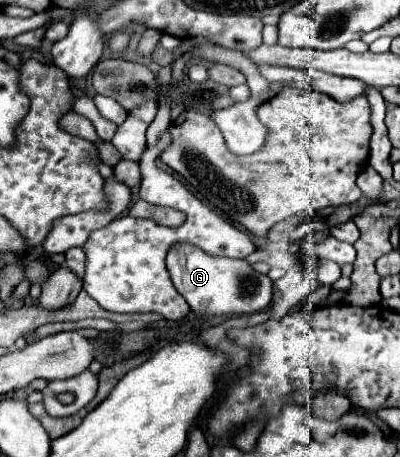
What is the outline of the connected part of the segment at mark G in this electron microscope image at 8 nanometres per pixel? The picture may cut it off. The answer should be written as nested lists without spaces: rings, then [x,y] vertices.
[[[175,244],[167,254],[167,270],[171,274],[173,286],[199,318],[253,314],[265,310],[271,302],[273,282],[265,274],[255,272],[245,260],[215,258],[209,254],[201,254],[201,250],[191,244]]]

